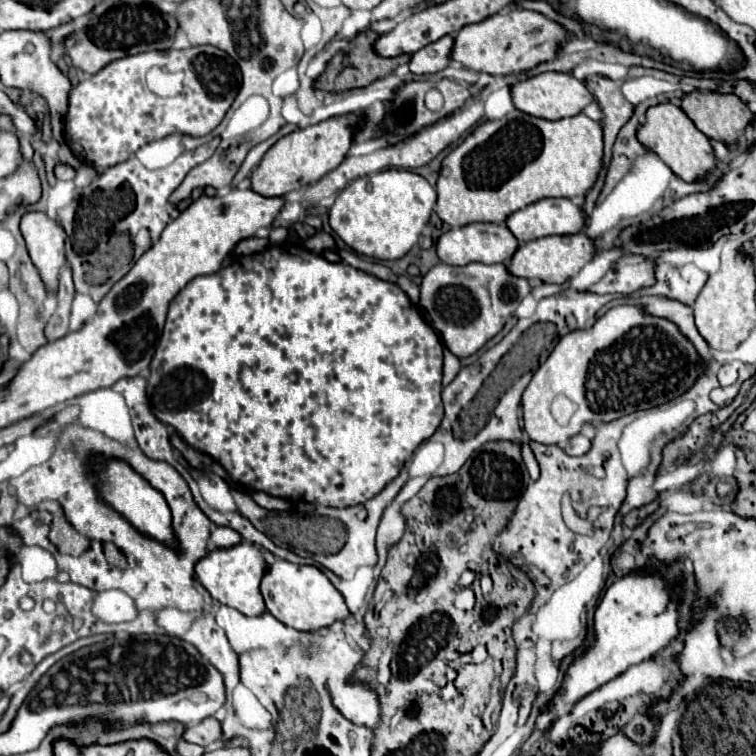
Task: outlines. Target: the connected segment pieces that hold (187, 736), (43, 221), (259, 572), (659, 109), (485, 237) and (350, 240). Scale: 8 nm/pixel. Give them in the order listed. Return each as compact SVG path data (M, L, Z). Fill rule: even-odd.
M207 717L207 719L203 719L195 725L185 727L185 731L181 735L183 741L189 741L189 743L195 743L195 745L201 745L201 747L219 741L219 737L221 737L221 725L213 717Z
M29 211L21 219L21 233L47 289L57 291L59 267L65 263L65 231L61 223L43 211Z
M237 543L233 547L213 549L201 557L199 563L195 563L195 577L209 591L213 601L233 607L243 615L261 615L265 611L265 603L259 593L259 581L265 573L265 567L267 563L257 547Z
M671 101L659 103L647 109L647 121L637 131L637 139L653 153L657 153L675 175L679 175L683 181L695 181L697 177L705 175L713 165L713 149L709 145L709 139L693 125L693 121Z
M469 223L463 227L453 227L447 233L443 233L437 243L437 257L447 265L467 265L473 261L481 263L503 263L507 261L515 249L519 247L517 239L511 235L511 231L503 223Z
M387 169L359 177L347 185L329 211L331 229L357 253L377 259L399 259L419 239L421 229L431 217L437 193L417 173L405 169Z

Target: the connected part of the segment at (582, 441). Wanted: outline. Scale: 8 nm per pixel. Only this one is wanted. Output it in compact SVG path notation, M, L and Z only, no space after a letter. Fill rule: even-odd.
M575 435L569 439L569 443L563 447L563 451L567 455L583 455L589 451L589 447L591 447L591 439L587 439L583 435Z

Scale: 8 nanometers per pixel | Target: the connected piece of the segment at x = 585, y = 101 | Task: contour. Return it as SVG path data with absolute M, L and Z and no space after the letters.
M541 73L535 77L527 77L515 85L511 85L511 99L513 105L523 111L529 113L533 117L541 117L541 119L563 119L563 117L573 117L577 113L581 113L583 107L587 107L593 101L591 91L579 81L575 79L571 73Z

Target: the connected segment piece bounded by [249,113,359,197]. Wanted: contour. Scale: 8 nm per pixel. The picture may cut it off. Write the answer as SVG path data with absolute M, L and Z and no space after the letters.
M359 113L333 117L305 129L297 129L281 137L261 159L261 163L249 175L251 189L263 197L283 197L309 183L319 181L323 175L333 171L343 159L351 145L353 125L359 121Z

